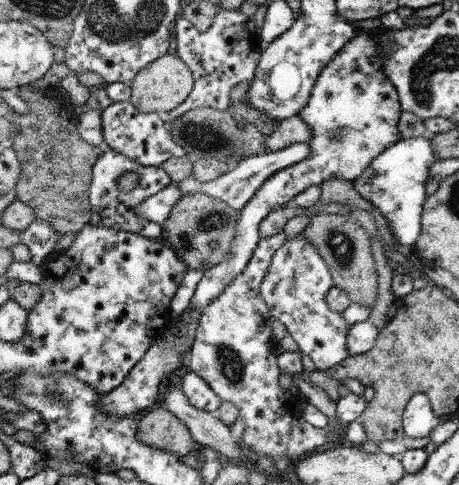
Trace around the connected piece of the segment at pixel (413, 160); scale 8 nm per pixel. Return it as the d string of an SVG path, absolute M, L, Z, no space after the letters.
M429 138L403 139L390 145L356 180L353 187L386 216L392 234L402 245L412 246L421 233L421 214L426 200L429 168L436 160Z

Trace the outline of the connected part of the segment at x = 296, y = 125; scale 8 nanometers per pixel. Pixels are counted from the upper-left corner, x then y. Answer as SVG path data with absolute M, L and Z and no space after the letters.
M298 116L286 119L277 124L274 132L265 137L263 146L265 152L274 152L285 149L294 143L310 143L314 138L314 131Z

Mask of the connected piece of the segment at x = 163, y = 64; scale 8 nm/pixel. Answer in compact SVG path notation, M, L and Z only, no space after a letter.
M174 52L157 58L152 64L145 66L130 82L131 97L129 101L141 113L172 112L180 106L193 92L193 71Z

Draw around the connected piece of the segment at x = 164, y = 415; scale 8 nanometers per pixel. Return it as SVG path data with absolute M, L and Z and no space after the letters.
M165 406L150 410L140 418L138 426L138 438L149 447L178 456L186 456L194 448L189 428Z

